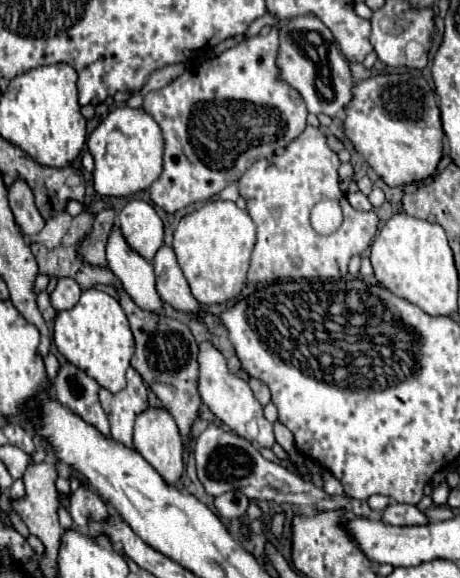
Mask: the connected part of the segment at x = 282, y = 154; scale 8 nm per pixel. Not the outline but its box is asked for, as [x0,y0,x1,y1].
[239,126,379,284]

